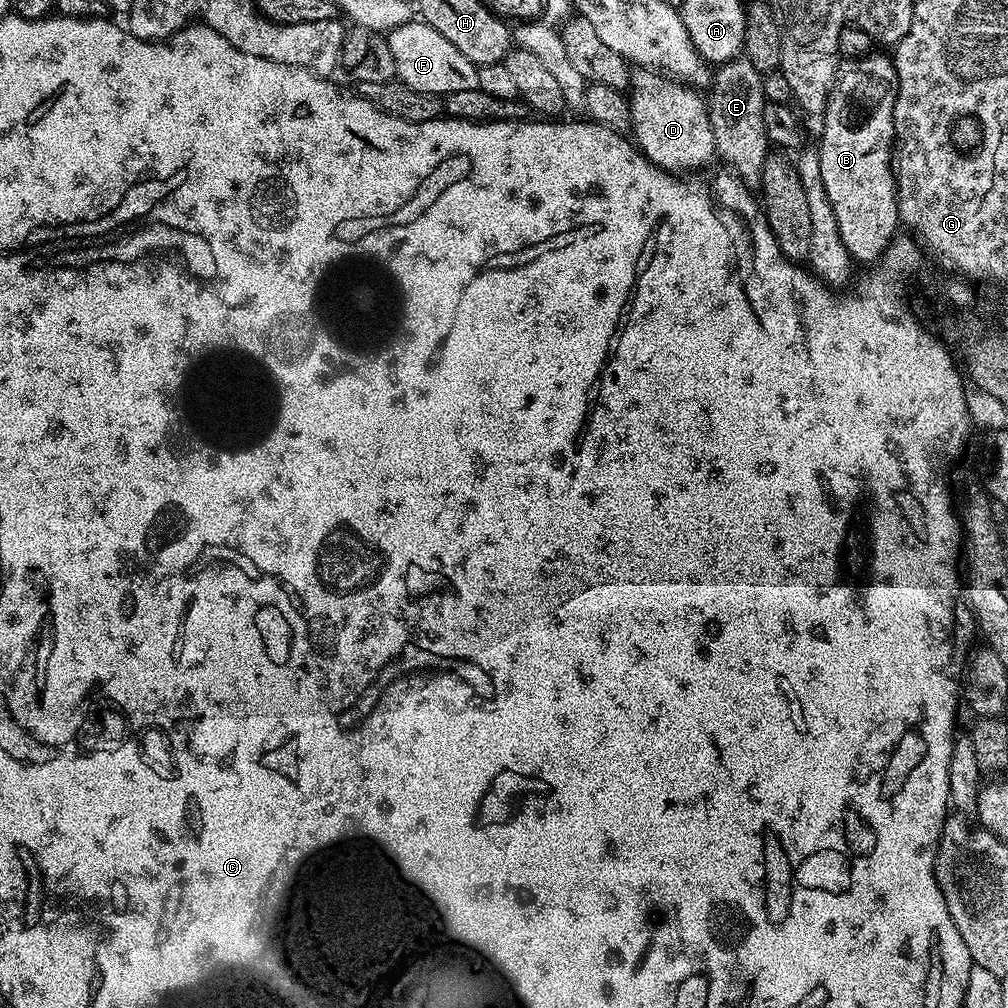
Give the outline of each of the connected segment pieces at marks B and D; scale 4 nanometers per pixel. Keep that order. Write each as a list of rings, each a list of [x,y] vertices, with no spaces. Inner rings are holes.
[[[879,51],[839,61],[836,77],[822,113],[824,125],[820,128],[820,144],[818,143],[822,186],[826,186],[826,198],[830,206],[834,206],[834,218],[838,218],[838,234],[853,261],[860,263],[861,260],[864,264],[873,263],[872,265],[883,257],[885,248],[897,235],[900,224],[894,171],[896,65],[891,55],[883,56]]]
[[[636,70],[630,76],[630,118],[631,135],[637,148],[652,164],[658,165],[663,172],[673,174],[692,174],[695,168],[708,164],[717,155],[714,130],[710,126],[708,105],[703,95],[699,96],[695,87],[679,83],[656,70]]]

